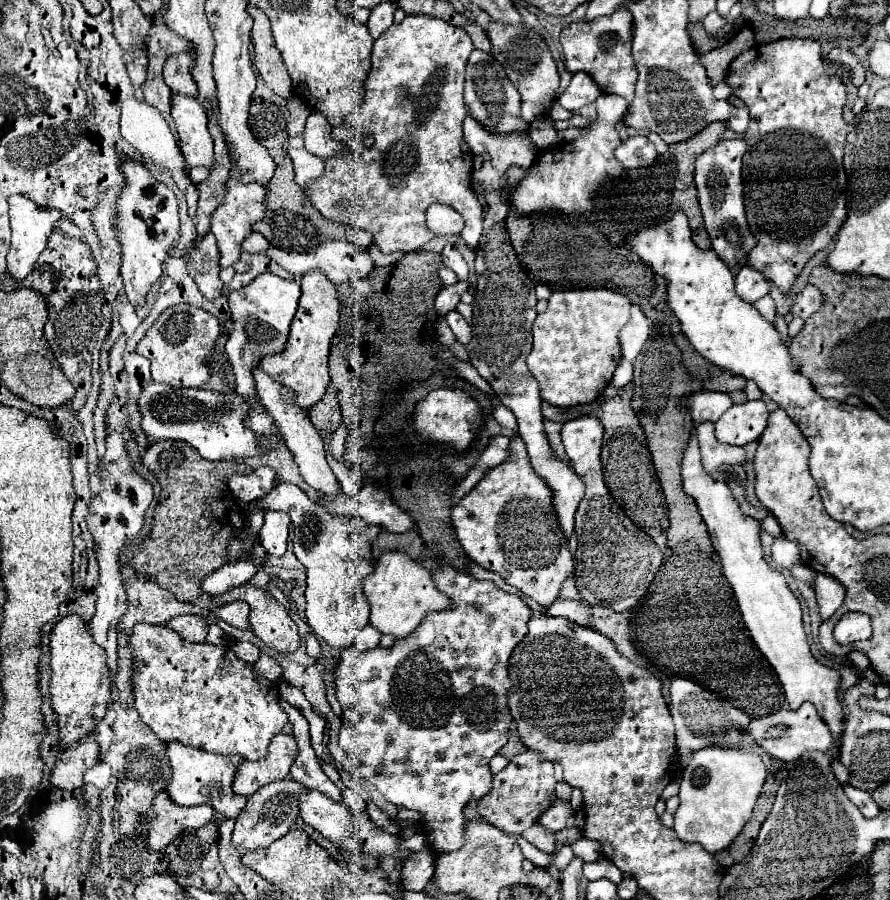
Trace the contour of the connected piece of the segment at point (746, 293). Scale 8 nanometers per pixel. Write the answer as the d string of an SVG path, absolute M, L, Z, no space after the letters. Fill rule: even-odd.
M744 266L736 274L736 292L744 300L748 300L750 304L754 304L762 296L766 296L768 290L770 290L770 282L758 270L754 270L750 266Z

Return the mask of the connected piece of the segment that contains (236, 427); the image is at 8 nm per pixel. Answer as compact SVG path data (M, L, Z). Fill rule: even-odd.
M150 382L142 388L138 396L138 410L142 414L142 430L150 440L180 440L188 442L194 450L198 450L200 456L206 460L228 460L232 456L256 456L262 454L260 440L256 440L258 434L250 432L250 428L244 428L244 402L236 392L210 392L210 390L192 390L192 388L172 388L166 384Z

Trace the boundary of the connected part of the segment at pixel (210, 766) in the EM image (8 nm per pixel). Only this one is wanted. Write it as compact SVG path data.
M176 740L166 744L166 756L168 756L170 770L172 770L172 776L166 782L166 792L178 806L208 804L216 812L222 812L226 818L236 818L244 810L246 798L232 792L232 776L236 772L236 764L240 764L242 756L210 754L204 750L188 748Z

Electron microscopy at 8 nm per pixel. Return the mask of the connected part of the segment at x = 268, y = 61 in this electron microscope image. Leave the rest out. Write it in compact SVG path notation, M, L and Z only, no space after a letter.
M248 6L250 16L254 18L254 26L250 32L252 44L254 44L254 66L258 76L264 80L264 84L280 98L288 100L292 94L292 80L288 72L284 72L284 64L280 64L280 52L276 52L276 46L272 46L272 30L268 16Z

